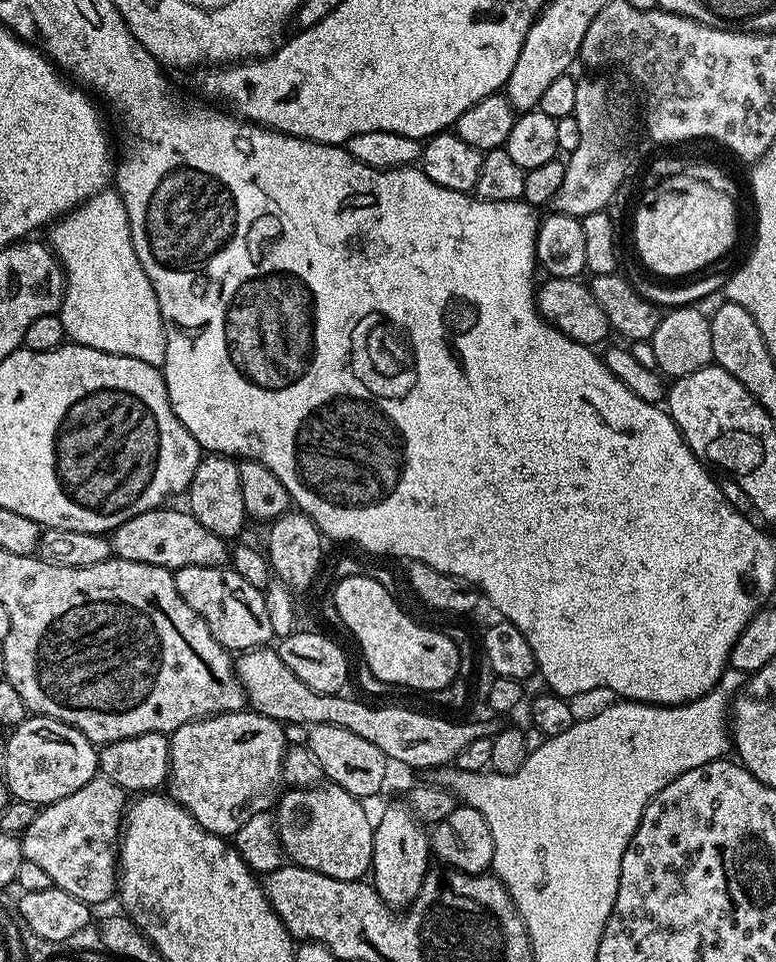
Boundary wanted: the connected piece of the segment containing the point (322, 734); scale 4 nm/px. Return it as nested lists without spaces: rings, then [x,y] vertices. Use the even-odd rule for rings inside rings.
[[[313,724],[307,729],[306,747],[324,771],[325,777],[331,783],[337,784],[352,796],[365,798],[372,796],[384,784],[388,776],[390,761],[388,757],[374,746],[374,742],[366,742],[366,738],[358,738],[358,734],[350,734],[350,730],[342,730],[342,726],[329,724]]]

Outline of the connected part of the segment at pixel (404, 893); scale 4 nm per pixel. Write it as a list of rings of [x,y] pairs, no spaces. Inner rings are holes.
[[[407,807],[388,808],[372,829],[370,883],[393,910],[403,910],[414,902],[430,871],[430,836],[425,825]]]

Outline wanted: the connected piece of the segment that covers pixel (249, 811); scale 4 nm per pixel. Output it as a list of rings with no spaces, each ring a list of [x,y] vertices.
[[[251,710],[220,712],[217,716],[206,716],[202,720],[186,722],[186,726],[178,726],[178,730],[174,730],[170,733],[170,739],[168,741],[168,745],[170,746],[170,766],[168,767],[168,778],[166,781],[167,795],[171,796],[174,802],[181,804],[184,809],[196,819],[198,826],[202,826],[210,834],[225,838],[235,837],[236,832],[242,830],[242,822],[246,822],[246,818],[250,818],[259,812],[269,811],[277,799],[278,791],[276,792],[276,787],[281,787],[282,784],[280,771],[282,770],[282,762],[284,761],[284,753],[286,751],[284,732],[286,732],[285,725],[281,724],[279,720]]]

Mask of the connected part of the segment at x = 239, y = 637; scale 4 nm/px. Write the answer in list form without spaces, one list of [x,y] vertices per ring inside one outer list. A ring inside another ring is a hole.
[[[231,566],[177,568],[174,575],[178,594],[182,594],[182,598],[186,598],[193,610],[208,623],[213,636],[223,638],[229,645],[237,644],[240,650],[262,648],[271,641],[268,639],[273,639],[263,591],[250,586],[250,582],[246,582]]]

